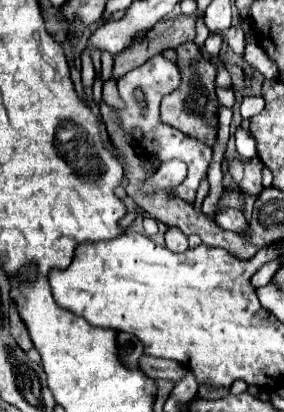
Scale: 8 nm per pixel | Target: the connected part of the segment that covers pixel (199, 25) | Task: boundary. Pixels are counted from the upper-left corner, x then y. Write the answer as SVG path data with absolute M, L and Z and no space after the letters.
M198 16L198 20L196 20L196 38L194 38L194 42L198 44L198 50L200 52L204 46L204 42L208 38L208 28L206 28L206 24L204 24L202 20L204 20L204 18Z

